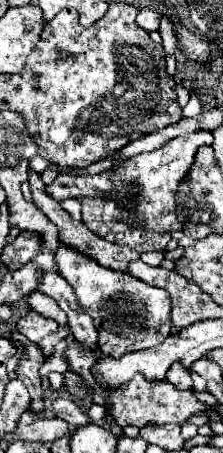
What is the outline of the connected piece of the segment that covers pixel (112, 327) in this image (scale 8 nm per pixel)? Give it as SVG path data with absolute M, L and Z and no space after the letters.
M59 242L53 254L57 272L73 286L81 310L93 318L93 324L99 332L97 346L105 356L119 358L127 352L147 350L163 344L163 340L171 334L171 304L165 290L149 286L127 272L105 268L95 258L89 258L87 254L73 246L65 246L63 242Z

